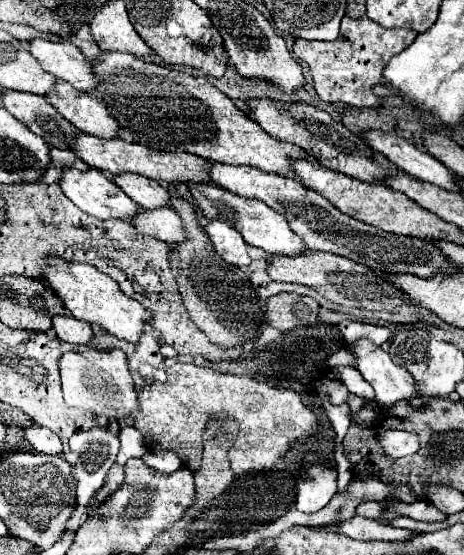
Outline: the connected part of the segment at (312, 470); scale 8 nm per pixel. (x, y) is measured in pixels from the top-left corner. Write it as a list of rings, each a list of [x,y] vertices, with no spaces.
[[[323,464],[305,468],[305,480],[297,484],[296,508],[305,514],[315,514],[325,508],[337,492],[337,472]]]

